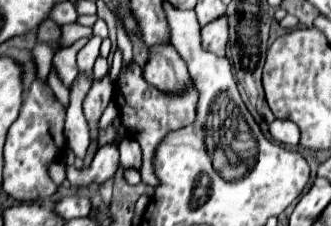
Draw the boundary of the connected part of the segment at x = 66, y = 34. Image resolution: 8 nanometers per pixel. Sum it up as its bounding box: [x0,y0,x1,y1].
[62,23,92,47]

